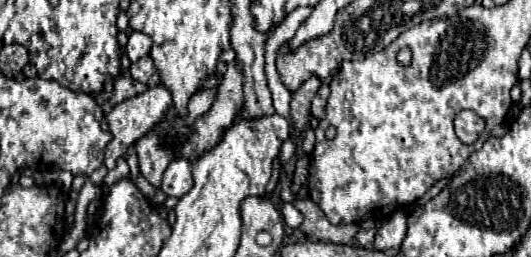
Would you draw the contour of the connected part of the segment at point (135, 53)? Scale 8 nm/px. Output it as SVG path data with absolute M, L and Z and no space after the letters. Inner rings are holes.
M135 31L135 33L129 35L129 41L127 41L125 49L127 49L127 55L129 55L131 61L139 61L141 57L149 55L151 45L153 45L153 41L149 39L149 35Z

